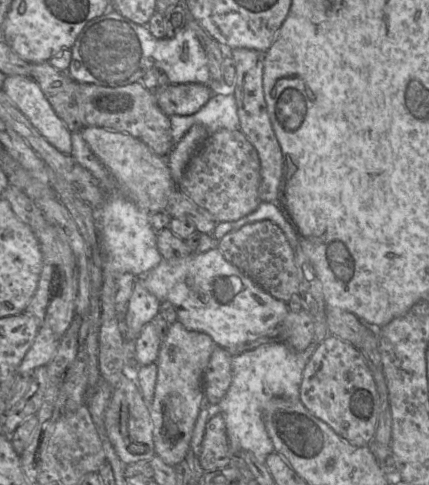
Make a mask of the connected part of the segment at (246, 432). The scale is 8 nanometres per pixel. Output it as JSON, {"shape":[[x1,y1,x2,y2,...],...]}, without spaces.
{"shape":[[285,342,272,343,232,356,232,381,216,406,225,419,232,455,250,451,258,460,265,460,267,455,274,452,263,421,263,409,275,397,299,398,302,372,316,346,311,344,303,351,295,351]]}

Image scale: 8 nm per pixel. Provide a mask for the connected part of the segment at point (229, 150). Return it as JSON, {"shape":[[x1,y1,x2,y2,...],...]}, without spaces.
{"shape":[[221,129,210,134,192,156,177,188,207,210,216,222,223,222,236,221,259,206,259,185,260,160,254,146,240,130]]}

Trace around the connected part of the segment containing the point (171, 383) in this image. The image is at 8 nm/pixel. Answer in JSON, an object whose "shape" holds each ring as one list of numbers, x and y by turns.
{"shape":[[179,321,169,326,168,333,161,342,156,361,157,380,149,412,153,424,155,453,172,467,184,460,190,449,193,429,205,404,203,375,215,346,208,334,189,331]]}

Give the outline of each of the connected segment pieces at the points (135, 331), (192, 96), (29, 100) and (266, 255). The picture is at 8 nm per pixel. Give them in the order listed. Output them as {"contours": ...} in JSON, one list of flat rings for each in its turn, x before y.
{"contours":[[[136,279,131,297,125,308,124,337,128,342,134,342,145,324,151,322,159,312,160,301,143,285,141,279]],[[199,83,169,84,158,87,154,95,159,108,167,115,192,115,213,95,209,85]],[[7,76,2,91,52,146,71,154,71,132,31,77]],[[270,220,249,223,228,232,218,241,217,248,226,261,250,277,274,298,287,303,294,294,299,294,295,251,283,231]]]}

